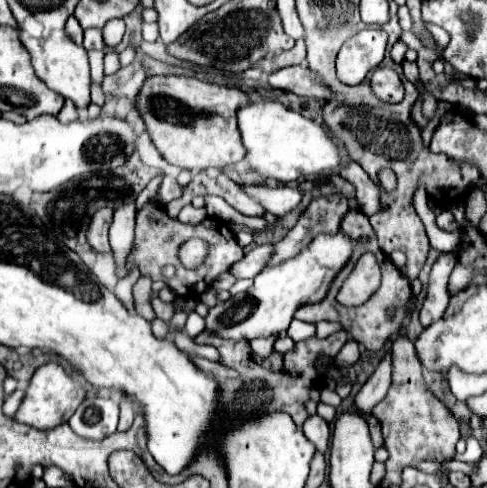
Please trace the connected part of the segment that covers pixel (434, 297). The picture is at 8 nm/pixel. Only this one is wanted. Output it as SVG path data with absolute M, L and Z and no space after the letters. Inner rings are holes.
M441 254L437 262L431 268L429 284L427 284L427 296L423 300L423 306L419 310L419 322L431 324L433 320L443 316L443 310L449 304L449 292L447 292L447 280L453 270L453 254Z

